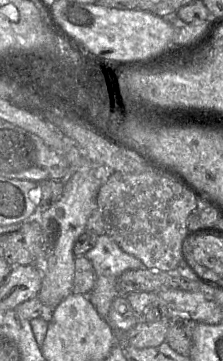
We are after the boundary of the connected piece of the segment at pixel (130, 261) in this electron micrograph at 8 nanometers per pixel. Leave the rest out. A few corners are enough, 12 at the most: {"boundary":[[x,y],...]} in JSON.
{"boundary":[[108,235],[85,253],[96,281],[87,295],[106,321],[117,278],[145,269]]}

